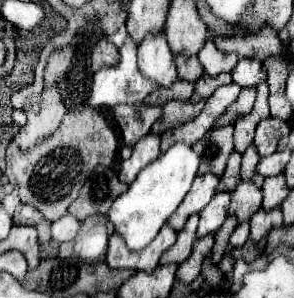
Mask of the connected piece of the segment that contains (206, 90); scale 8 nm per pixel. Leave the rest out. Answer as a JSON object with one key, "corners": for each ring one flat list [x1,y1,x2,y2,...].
{"corners":[[225,73,225,75,217,75,217,77,209,77,209,75,203,75,197,83,195,83,195,93,193,93,193,101,199,101,199,99,207,99,217,87,221,85,229,85,231,83,231,75]]}

